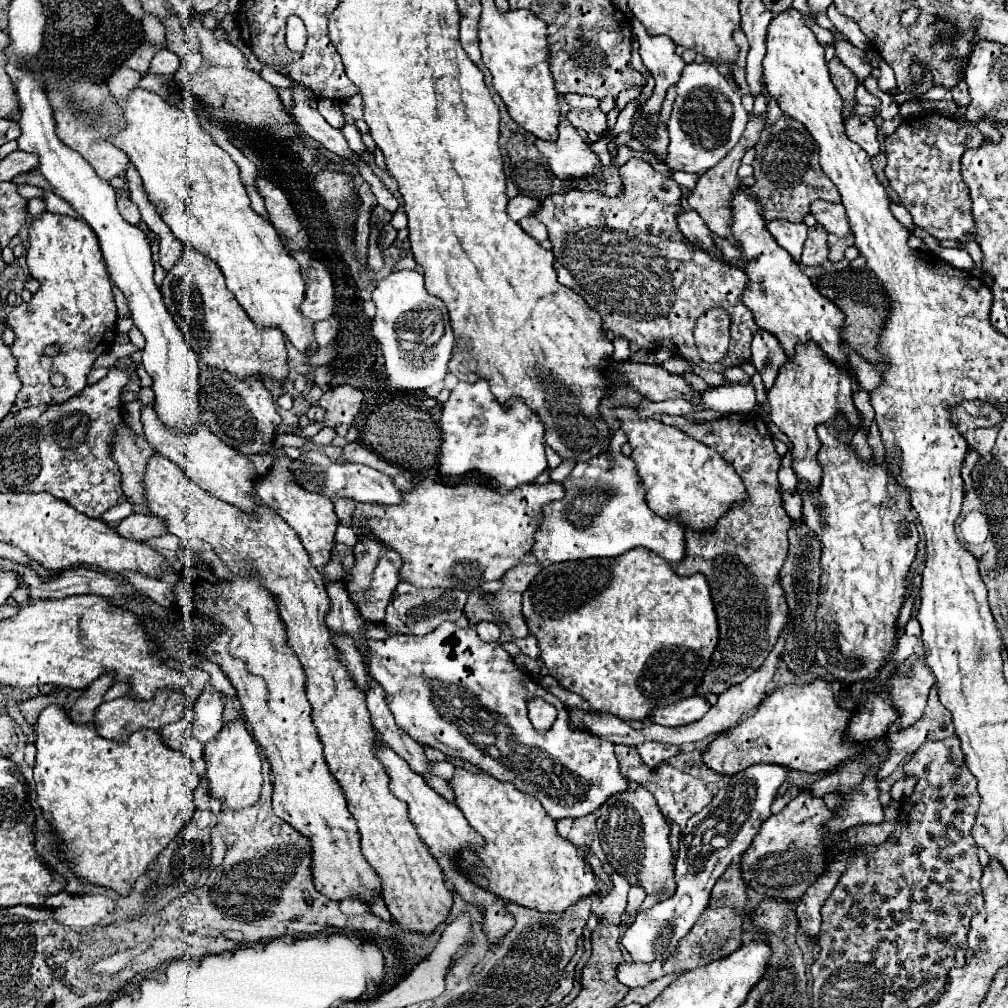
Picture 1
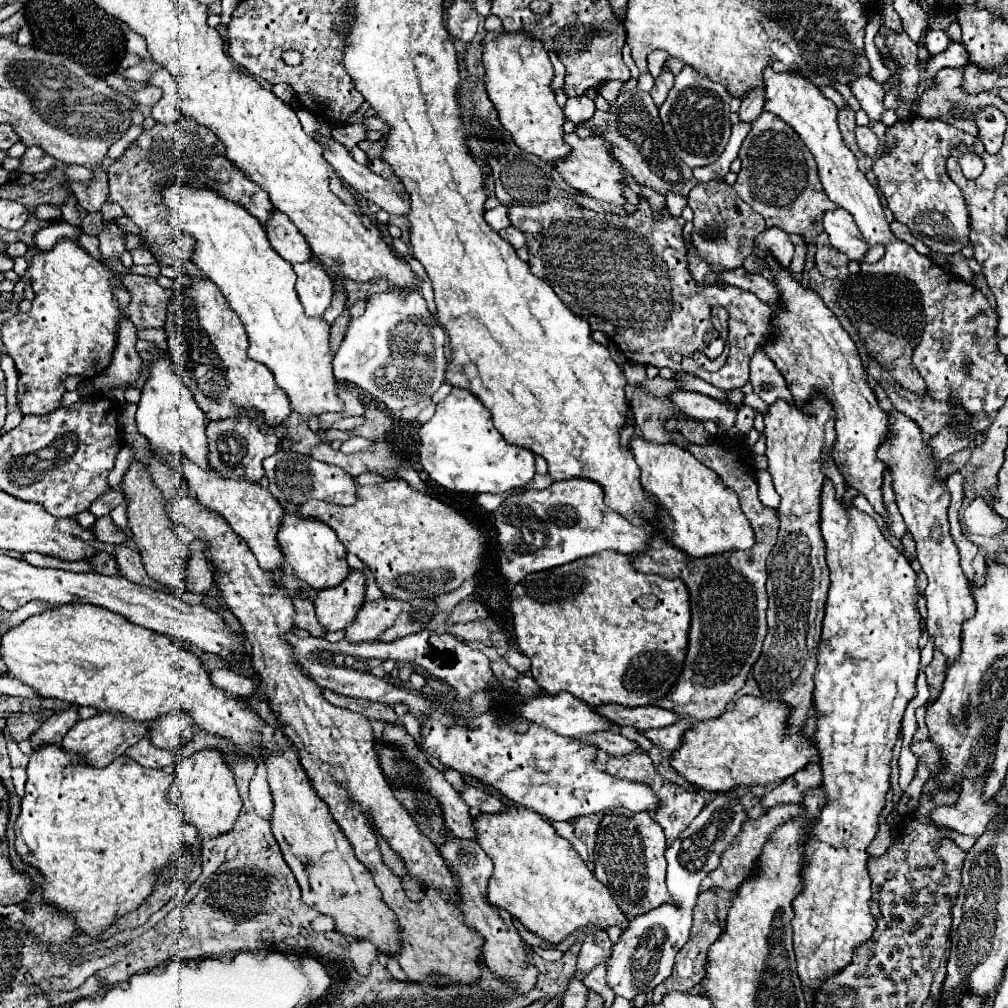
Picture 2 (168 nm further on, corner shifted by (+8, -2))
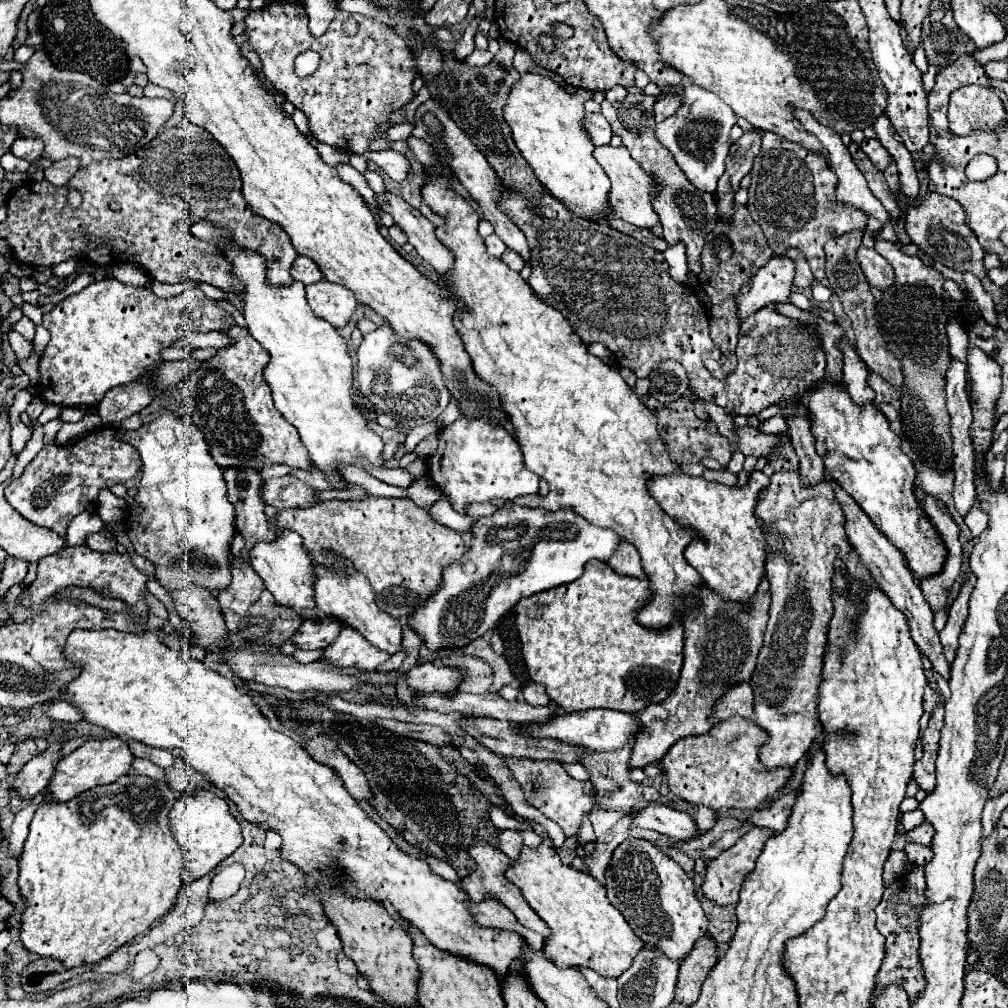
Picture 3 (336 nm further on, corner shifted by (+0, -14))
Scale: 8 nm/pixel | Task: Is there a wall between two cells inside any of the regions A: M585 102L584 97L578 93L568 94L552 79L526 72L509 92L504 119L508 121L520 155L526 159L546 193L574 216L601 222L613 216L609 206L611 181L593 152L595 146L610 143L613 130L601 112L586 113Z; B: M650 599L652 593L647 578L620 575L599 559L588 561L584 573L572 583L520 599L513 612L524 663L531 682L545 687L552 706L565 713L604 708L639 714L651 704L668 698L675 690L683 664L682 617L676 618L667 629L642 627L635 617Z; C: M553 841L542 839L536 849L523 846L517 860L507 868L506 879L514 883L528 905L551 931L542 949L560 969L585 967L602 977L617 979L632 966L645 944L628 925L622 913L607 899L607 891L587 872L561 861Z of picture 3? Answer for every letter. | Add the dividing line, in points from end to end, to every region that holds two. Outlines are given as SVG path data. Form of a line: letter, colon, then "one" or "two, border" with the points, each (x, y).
A: two, border (587, 113), (583, 118), (583, 127), (589, 139), (595, 145)
B: one
C: one

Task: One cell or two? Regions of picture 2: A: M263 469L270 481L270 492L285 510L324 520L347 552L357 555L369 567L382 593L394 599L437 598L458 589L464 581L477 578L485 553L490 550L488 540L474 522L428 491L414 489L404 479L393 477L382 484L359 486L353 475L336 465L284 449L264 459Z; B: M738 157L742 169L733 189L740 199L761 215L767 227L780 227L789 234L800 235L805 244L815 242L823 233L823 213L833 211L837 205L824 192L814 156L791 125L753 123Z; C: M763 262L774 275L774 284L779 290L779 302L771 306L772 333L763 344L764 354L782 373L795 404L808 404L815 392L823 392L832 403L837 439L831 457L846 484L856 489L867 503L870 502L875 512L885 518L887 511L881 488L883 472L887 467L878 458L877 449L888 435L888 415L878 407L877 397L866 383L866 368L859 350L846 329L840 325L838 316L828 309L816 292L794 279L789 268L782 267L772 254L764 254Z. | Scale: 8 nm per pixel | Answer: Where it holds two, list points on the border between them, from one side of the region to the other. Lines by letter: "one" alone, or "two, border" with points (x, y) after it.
A: two, border (358, 485), (355, 490), (356, 499), (352, 504), (340, 505), (311, 498), (295, 510)
B: one
C: one

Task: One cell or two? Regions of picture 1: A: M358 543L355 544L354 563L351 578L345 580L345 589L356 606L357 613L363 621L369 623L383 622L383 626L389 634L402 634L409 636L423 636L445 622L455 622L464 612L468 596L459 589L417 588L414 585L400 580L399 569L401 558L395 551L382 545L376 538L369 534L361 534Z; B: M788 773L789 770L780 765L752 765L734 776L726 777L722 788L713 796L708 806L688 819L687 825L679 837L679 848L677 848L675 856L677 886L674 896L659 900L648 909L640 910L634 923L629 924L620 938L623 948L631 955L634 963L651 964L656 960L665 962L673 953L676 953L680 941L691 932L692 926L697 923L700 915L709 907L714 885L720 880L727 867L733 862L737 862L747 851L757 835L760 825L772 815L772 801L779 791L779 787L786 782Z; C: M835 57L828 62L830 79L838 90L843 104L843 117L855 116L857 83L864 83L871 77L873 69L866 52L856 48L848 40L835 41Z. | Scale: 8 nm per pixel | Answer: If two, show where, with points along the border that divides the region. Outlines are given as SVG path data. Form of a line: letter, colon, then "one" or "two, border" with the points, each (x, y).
A: two, border (400, 580), (385, 607), (383, 621)
B: one
C: two, border (835, 57), (850, 71), (857, 82)

